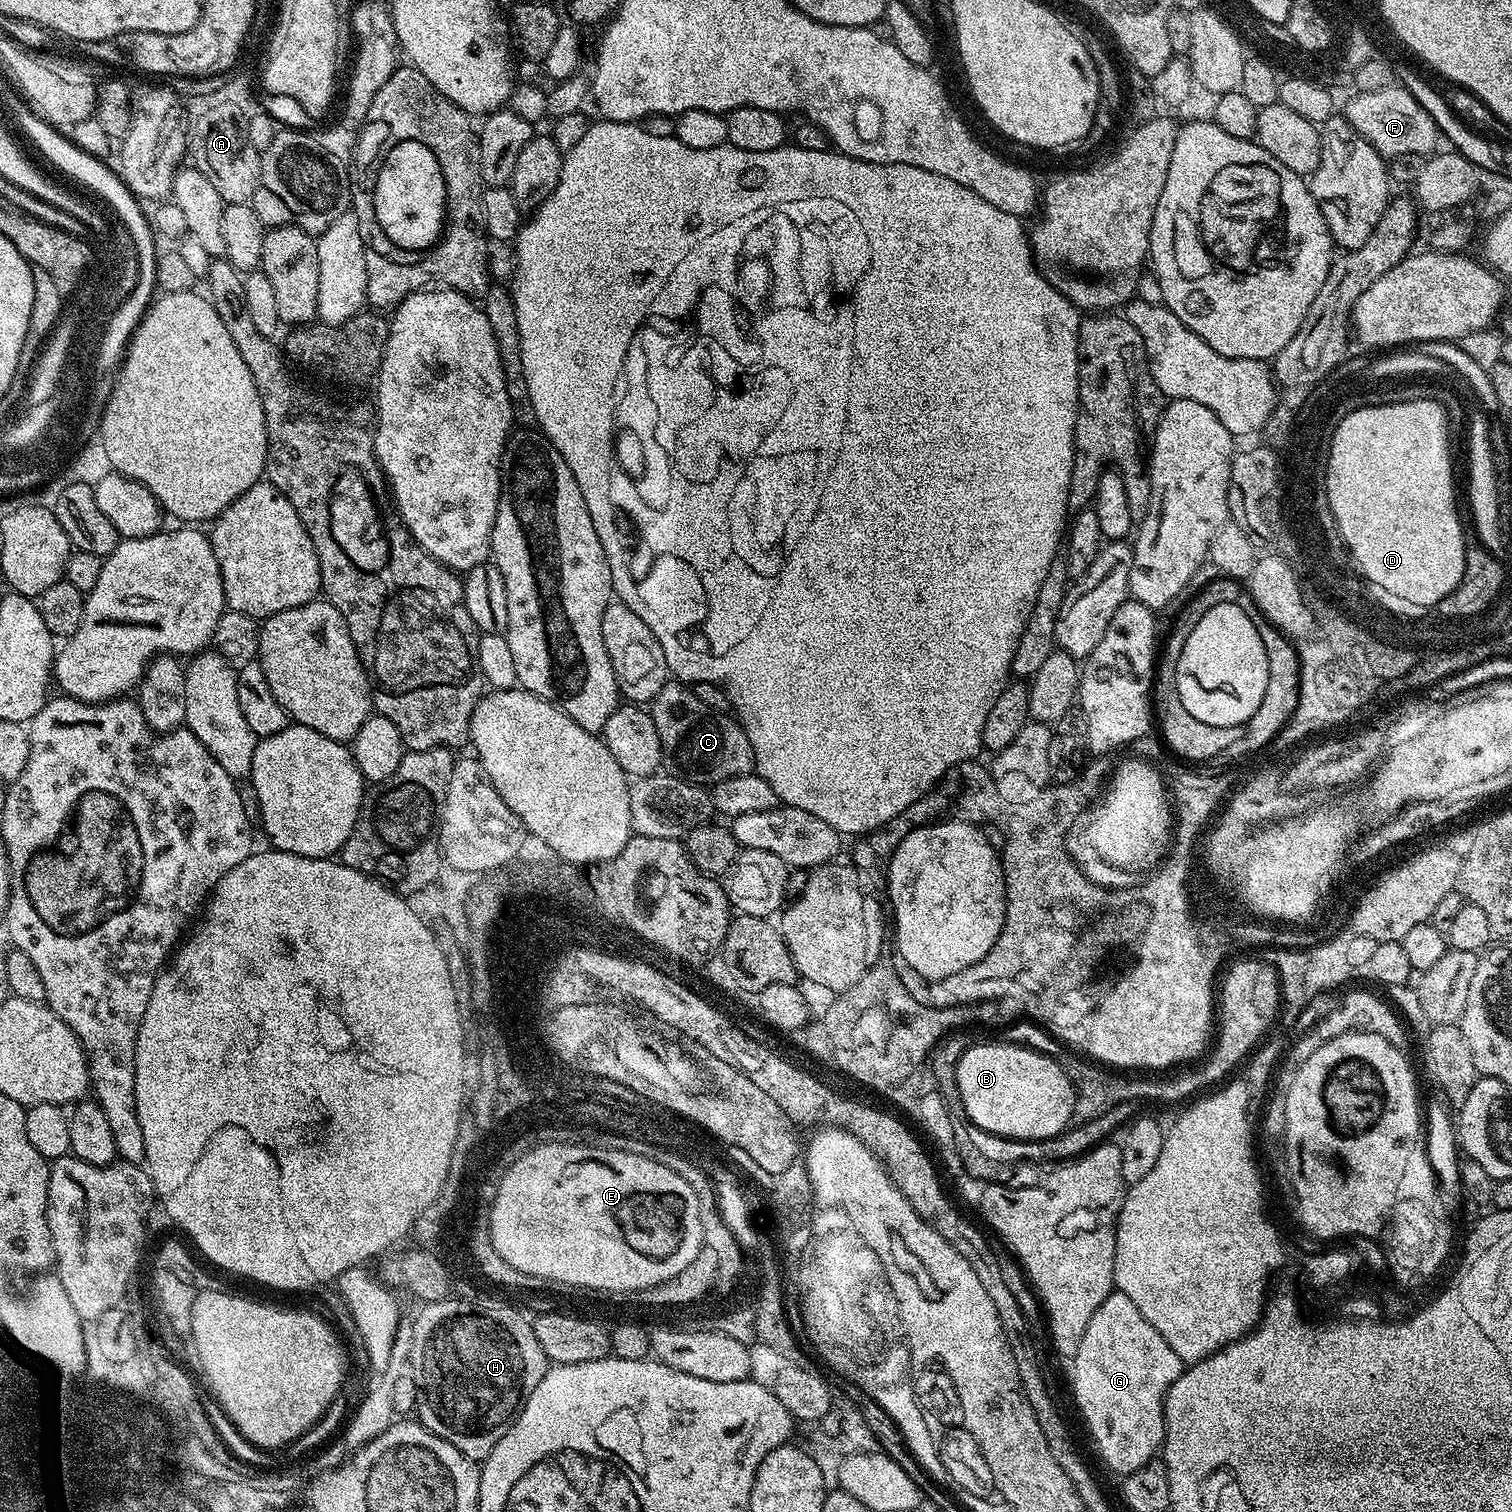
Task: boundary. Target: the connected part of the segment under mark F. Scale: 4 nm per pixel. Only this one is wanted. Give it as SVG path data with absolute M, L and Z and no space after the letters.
M1403 86L1373 92L1356 92L1353 97L1342 109L1343 115L1354 126L1354 130L1362 134L1362 138L1369 140L1380 151L1381 156L1391 158L1398 154L1417 152L1430 157L1437 151L1436 143L1441 142L1442 135L1434 118Z

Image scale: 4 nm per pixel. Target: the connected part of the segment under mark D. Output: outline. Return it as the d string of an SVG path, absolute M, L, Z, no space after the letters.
M1410 401L1397 404L1366 405L1356 409L1346 418L1342 418L1338 430L1334 430L1334 438L1328 455L1328 471L1323 478L1324 490L1327 492L1329 510L1336 521L1336 528L1345 540L1346 546L1354 549L1354 558L1362 570L1368 571L1371 579L1377 580L1378 586L1392 591L1395 597L1407 597L1416 604L1430 604L1434 609L1458 586L1464 573L1464 541L1466 531L1460 525L1460 516L1456 513L1456 488L1452 485L1454 471L1452 468L1453 454L1447 434L1447 414L1442 404L1436 401Z

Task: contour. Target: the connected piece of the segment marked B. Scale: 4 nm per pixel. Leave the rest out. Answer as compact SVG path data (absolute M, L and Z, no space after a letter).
M973 1043L956 1063L956 1085L960 1101L964 1103L963 1115L969 1116L982 1130L995 1136L1007 1136L1013 1140L1045 1140L1058 1135L1069 1127L1076 1091L1066 1074L1051 1055L1031 1052L1016 1044Z

